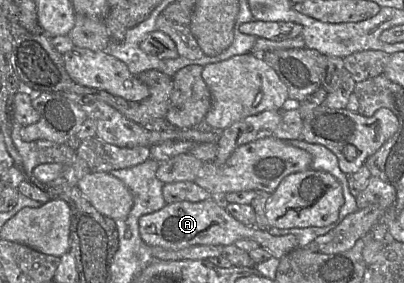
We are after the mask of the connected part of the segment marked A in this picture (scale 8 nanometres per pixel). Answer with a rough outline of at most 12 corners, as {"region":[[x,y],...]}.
{"region":[[216,199],[139,218],[149,246],[180,250],[250,239],[280,259],[298,248],[232,217]]}

